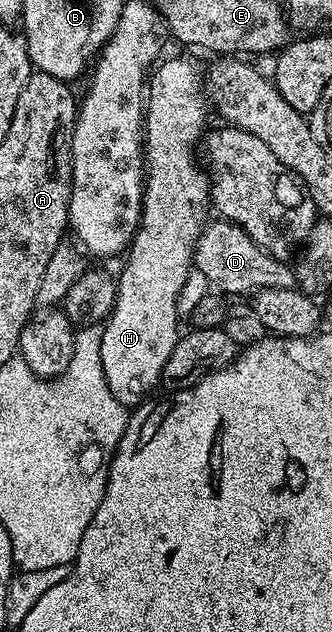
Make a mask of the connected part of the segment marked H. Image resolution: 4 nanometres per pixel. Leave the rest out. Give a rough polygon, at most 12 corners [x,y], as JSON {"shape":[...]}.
{"shape":[[190,57],[146,85],[142,211],[102,324],[106,386],[149,399],[178,339],[210,177]]}

